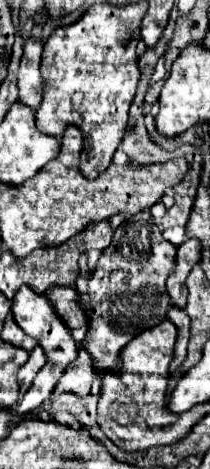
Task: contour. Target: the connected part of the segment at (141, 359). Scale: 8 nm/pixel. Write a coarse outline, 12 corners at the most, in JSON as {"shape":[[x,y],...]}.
{"shape":[[162,320],[120,352],[122,374],[166,376],[176,326]]}

